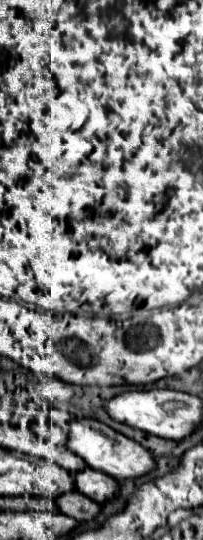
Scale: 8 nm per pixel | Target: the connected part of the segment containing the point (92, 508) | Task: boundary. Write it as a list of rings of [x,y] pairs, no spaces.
[[[74,490],[74,492],[68,492],[64,496],[60,496],[56,500],[56,504],[60,506],[60,510],[66,514],[66,516],[72,516],[80,522],[88,522],[88,520],[94,520],[100,512],[102,512],[102,506],[98,502],[94,502],[92,498],[84,496],[82,492]]]

